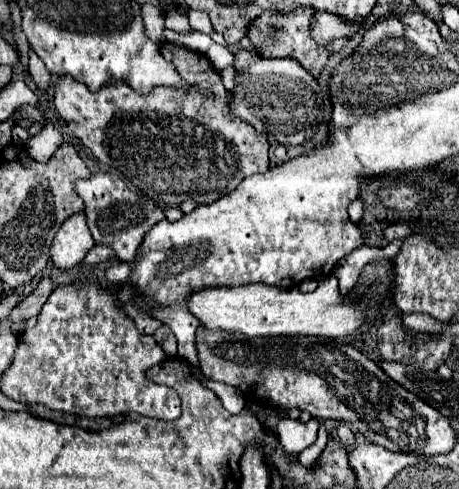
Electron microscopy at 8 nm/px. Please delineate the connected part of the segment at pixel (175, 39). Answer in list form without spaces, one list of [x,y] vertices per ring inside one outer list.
[[[190,28],[188,32],[174,32],[174,30],[168,30],[166,34],[168,42],[172,44],[178,44],[178,46],[184,46],[188,50],[194,50],[194,52],[200,52],[200,54],[206,54],[206,50],[210,48],[212,44],[212,38],[204,32],[198,32],[194,28]]]

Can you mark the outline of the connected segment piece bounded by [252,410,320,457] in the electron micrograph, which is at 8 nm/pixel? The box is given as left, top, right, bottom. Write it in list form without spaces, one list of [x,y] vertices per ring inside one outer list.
[[[252,411],[262,426],[270,428],[274,426],[274,430],[284,446],[286,452],[294,454],[294,457],[298,457],[300,450],[308,448],[310,444],[316,442],[316,434],[320,426],[319,420],[312,418],[310,422],[306,424],[300,424],[296,420],[288,420],[288,418],[280,419],[275,412],[260,412],[260,415],[256,411]]]

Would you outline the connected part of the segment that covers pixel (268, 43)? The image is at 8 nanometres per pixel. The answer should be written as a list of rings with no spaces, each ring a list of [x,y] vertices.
[[[266,10],[262,18],[254,18],[250,22],[248,40],[254,44],[256,54],[264,58],[296,58],[314,78],[320,78],[324,66],[328,64],[330,56],[338,50],[342,50],[350,38],[338,38],[330,42],[328,46],[318,44],[312,40],[312,24],[308,20],[308,10],[296,10],[294,14],[274,14],[274,10]]]

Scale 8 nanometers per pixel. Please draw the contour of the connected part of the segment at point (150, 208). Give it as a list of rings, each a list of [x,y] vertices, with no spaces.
[[[98,172],[90,178],[80,178],[74,184],[78,196],[84,200],[84,216],[88,220],[88,228],[92,232],[94,242],[102,246],[112,246],[112,250],[122,262],[134,260],[136,248],[140,246],[144,232],[166,218],[160,206],[156,206],[152,200],[142,200],[120,178],[112,174]]]

